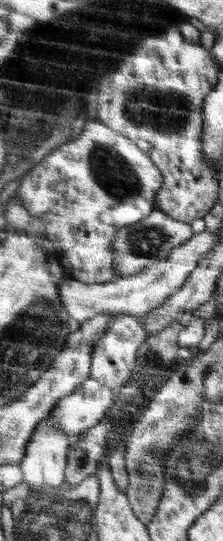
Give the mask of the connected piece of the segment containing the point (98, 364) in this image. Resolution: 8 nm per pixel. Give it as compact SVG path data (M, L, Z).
M115 313L115 320L111 325L107 325L107 329L103 331L101 340L97 341L96 348L92 354L91 377L103 386L112 389L121 389L130 382L137 364L137 350L139 346L147 340L149 333L141 327L139 317L125 314Z

